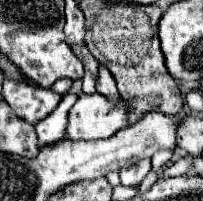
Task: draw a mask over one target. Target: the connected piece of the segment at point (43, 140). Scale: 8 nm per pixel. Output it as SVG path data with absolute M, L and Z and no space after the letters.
M66 93L62 97L62 101L58 103L58 107L54 109L54 113L50 113L42 121L34 123L34 129L36 129L40 145L52 145L52 143L58 143L58 141L66 139L68 111L74 105L74 101L76 101L76 95L74 93Z

